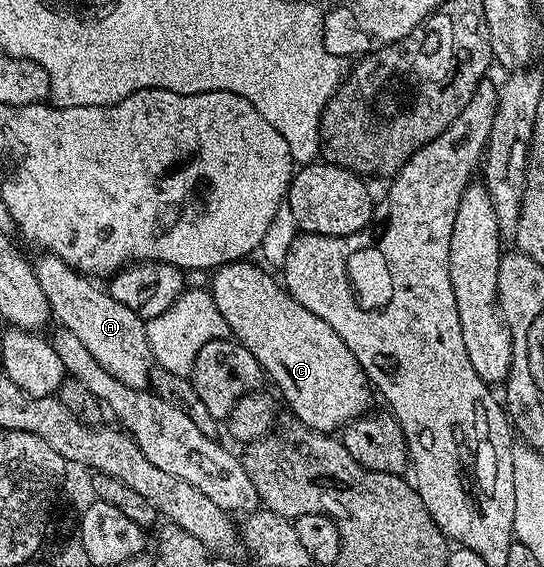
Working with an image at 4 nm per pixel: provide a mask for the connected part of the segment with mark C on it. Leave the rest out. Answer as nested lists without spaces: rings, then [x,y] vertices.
[[[253,260],[228,262],[226,266],[219,266],[212,271],[211,278],[213,283],[208,283],[207,289],[215,300],[219,316],[227,320],[230,335],[245,346],[247,352],[255,356],[255,360],[259,360],[261,369],[271,382],[273,378],[274,384],[281,389],[283,402],[285,397],[286,404],[293,409],[292,417],[296,421],[313,430],[337,432],[370,409],[371,383],[359,360],[355,360],[351,348],[339,340],[331,324],[319,320],[315,312],[307,312],[299,300],[291,297],[278,279],[276,282],[263,267],[256,266]]]

